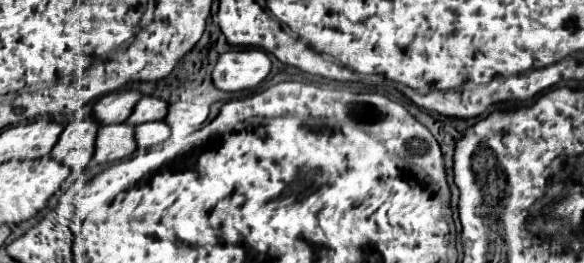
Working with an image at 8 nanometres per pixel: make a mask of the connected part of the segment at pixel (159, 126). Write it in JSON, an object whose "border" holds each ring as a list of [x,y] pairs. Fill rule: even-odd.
{"border":[[[164,120],[144,122],[144,124],[136,126],[136,142],[138,142],[138,148],[156,146],[156,144],[168,140],[170,134],[172,134],[172,128]]]}

